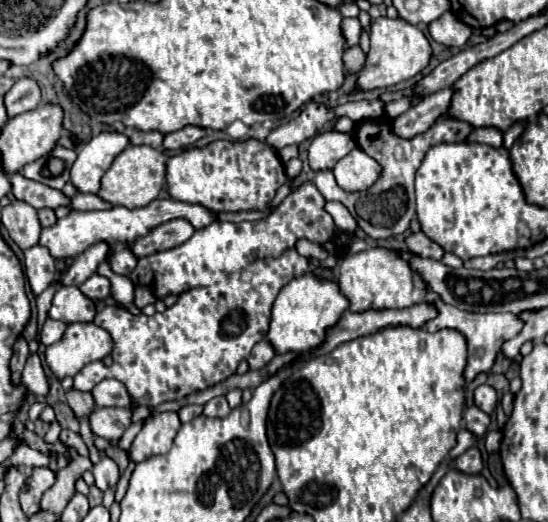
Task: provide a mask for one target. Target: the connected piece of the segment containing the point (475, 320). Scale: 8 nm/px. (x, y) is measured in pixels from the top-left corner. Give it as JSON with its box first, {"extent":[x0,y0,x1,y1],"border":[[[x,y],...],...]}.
{"extent":[426,291,524,383],"border":[[[428,291],[426,301],[432,301],[438,307],[438,317],[426,323],[426,331],[434,333],[438,329],[456,329],[466,337],[468,343],[468,363],[464,369],[464,379],[466,383],[472,383],[480,373],[488,373],[492,369],[492,365],[496,363],[496,357],[504,345],[504,341],[516,337],[516,333],[520,333],[520,329],[524,327],[524,321],[520,319],[518,313],[468,313],[462,309],[456,309],[454,305],[446,305],[440,301],[440,297],[434,291]]]}

